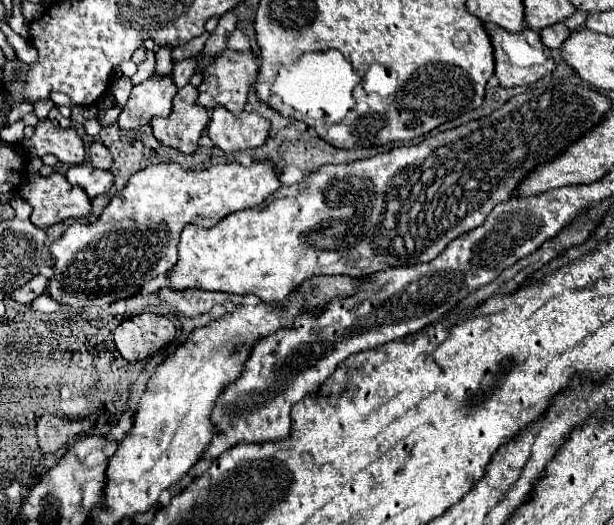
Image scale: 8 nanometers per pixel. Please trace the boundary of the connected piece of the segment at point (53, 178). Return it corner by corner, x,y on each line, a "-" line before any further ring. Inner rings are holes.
26,174
26,178
22,180
18,192
32,206
30,220
38,228
48,228
48,226
64,222
68,218
84,218
92,210
90,198
82,190
70,186
70,182
62,174
50,174
46,178
40,176
40,174

